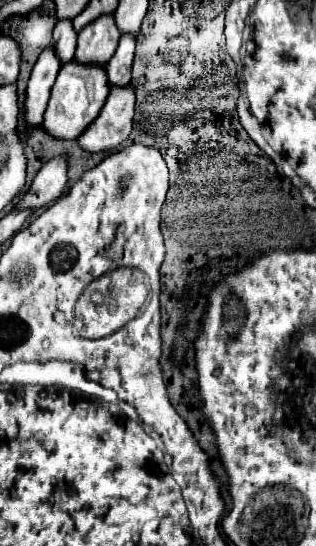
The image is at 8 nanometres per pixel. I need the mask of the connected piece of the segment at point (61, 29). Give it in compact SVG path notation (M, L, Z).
M62 18L56 22L56 28L54 28L54 48L56 48L56 54L60 56L60 62L66 62L68 58L74 56L74 50L76 50L76 40L78 40L78 34L72 26L72 20L70 18Z

